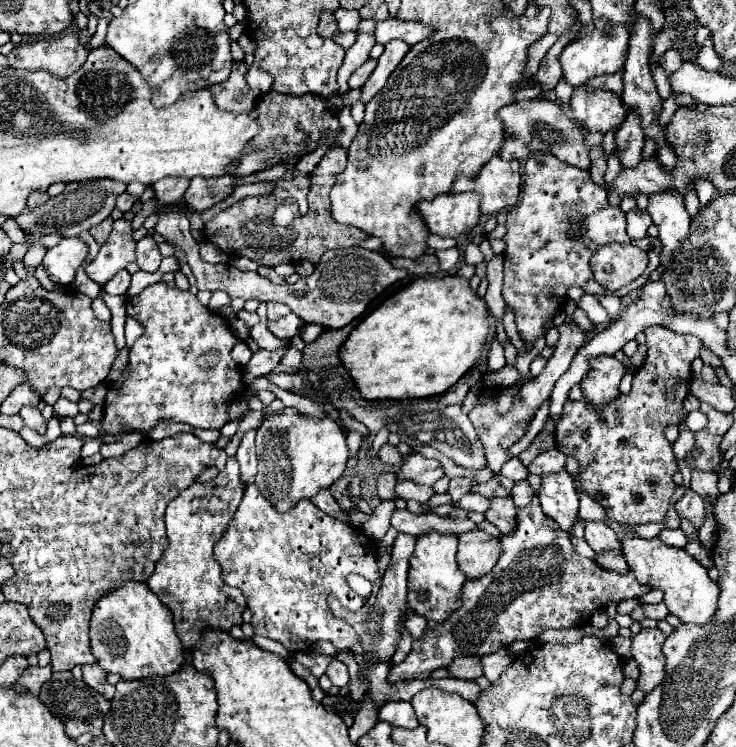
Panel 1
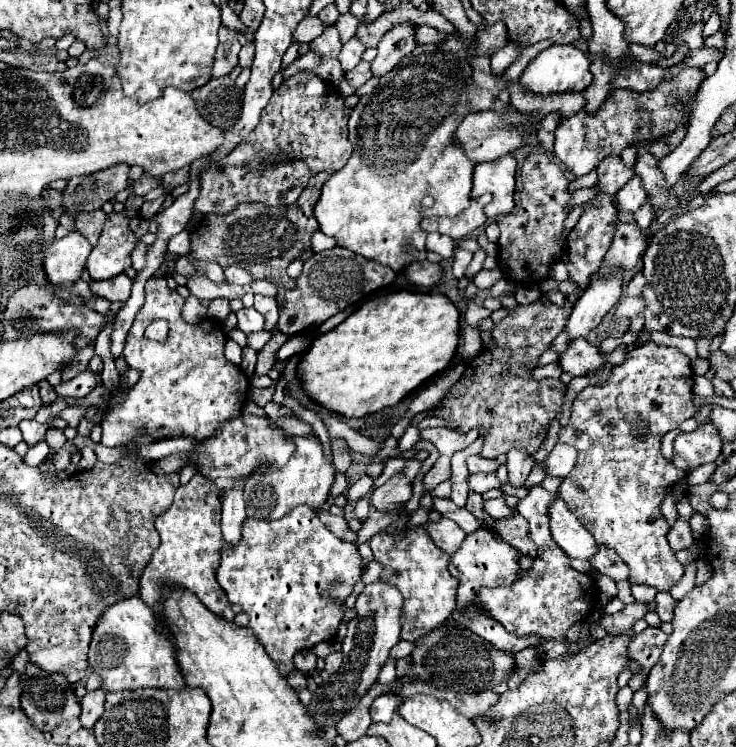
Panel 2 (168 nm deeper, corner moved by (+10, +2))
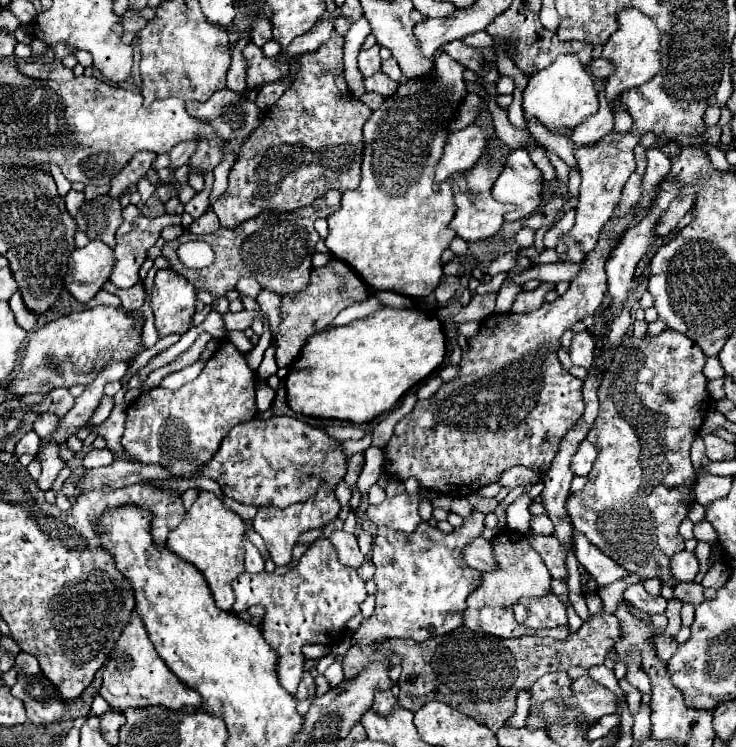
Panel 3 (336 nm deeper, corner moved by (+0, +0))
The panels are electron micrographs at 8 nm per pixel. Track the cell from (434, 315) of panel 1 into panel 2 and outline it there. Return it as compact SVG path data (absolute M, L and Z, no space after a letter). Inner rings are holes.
M411 290L391 292L365 302L337 328L315 338L309 350L303 354L301 358L303 362L299 364L297 374L305 384L305 392L315 402L323 404L325 408L341 416L359 418L365 414L379 412L387 406L397 406L423 382L445 372L457 354L459 330L461 330L461 312L457 304L445 294L411 292Z

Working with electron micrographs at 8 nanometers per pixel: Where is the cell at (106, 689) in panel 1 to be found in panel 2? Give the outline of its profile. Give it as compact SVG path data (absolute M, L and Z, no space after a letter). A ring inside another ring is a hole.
M97 688L97 690L87 692L81 698L81 708L83 708L83 712L81 712L81 724L83 724L83 728L93 728L97 718L103 714L105 694L107 692L103 688Z

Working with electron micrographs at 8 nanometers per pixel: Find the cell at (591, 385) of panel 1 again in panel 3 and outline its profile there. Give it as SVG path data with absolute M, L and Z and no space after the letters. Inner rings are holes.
M579 332L573 336L573 342L571 342L571 360L575 366L583 366L583 368L589 368L593 364L593 350L595 350L595 340L591 336L591 332Z

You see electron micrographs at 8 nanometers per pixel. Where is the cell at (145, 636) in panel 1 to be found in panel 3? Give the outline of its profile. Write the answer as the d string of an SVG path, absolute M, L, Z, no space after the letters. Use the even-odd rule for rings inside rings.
M137 614L131 616L127 630L115 644L115 652L111 652L107 664L103 666L103 686L99 692L109 706L125 714L127 708L147 708L147 706L163 706L173 712L195 712L201 708L201 696L187 688L159 658L155 652L147 630Z

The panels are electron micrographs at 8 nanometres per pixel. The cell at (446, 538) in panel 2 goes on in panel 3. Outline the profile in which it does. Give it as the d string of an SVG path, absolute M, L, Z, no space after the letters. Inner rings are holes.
M479 538L475 542L471 542L469 546L465 546L465 562L481 572L489 572L497 566L495 562L495 554L491 548L491 542L487 542L485 538Z

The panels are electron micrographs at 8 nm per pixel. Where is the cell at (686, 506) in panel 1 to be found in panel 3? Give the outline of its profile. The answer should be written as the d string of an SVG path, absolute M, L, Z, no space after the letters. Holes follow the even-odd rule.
M679 552L671 558L671 576L675 582L691 582L699 572L699 560L691 552Z

